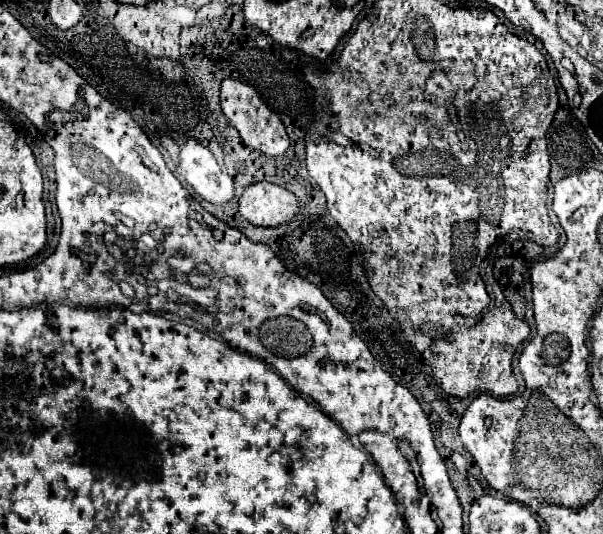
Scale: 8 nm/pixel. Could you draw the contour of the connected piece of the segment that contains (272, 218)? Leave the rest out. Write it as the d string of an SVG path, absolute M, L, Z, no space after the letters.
M258 182L244 190L238 212L254 226L274 228L296 218L298 198L282 186Z

